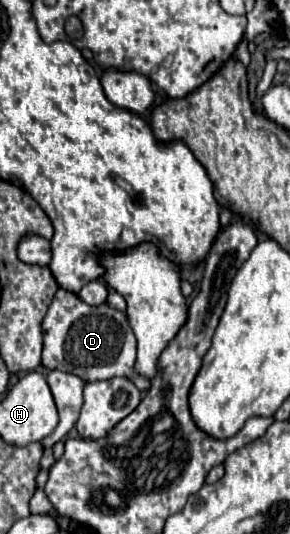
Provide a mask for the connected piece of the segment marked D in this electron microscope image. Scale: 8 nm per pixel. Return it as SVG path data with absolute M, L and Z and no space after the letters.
M59 289L43 321L43 367L59 369L81 377L85 383L127 377L139 391L149 391L151 383L135 375L137 339L123 311L105 305L87 305L75 293Z

